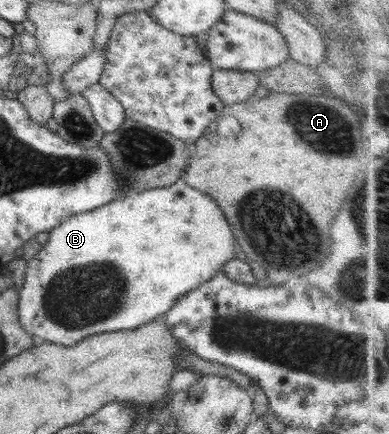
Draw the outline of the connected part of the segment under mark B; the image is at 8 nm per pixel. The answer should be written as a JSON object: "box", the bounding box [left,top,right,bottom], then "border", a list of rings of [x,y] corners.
{"box":[18,180,236,346],"border":[[[177,180],[170,186],[153,188],[130,193],[126,196],[110,202],[108,205],[100,206],[83,213],[75,214],[62,221],[50,232],[50,236],[42,250],[34,259],[27,261],[27,269],[24,283],[19,293],[18,319],[22,327],[32,333],[37,342],[48,341],[57,345],[72,346],[88,335],[104,332],[129,331],[146,324],[147,321],[163,318],[163,316],[178,302],[178,298],[200,286],[202,282],[214,277],[224,268],[228,260],[236,258],[236,238],[232,234],[232,228],[228,226],[224,212],[210,195],[196,190],[196,187],[186,184],[185,180]]]}

